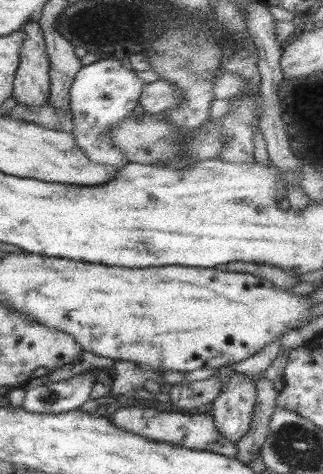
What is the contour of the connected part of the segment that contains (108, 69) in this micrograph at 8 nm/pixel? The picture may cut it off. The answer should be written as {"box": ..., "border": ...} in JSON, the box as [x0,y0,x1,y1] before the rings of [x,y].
{"box":[69,59,143,169],"border":[[[98,59],[78,69],[69,88],[69,113],[73,126],[70,133],[76,147],[88,161],[116,169],[128,163],[114,148],[114,144],[105,135],[105,130],[131,116],[134,106],[138,104],[143,84],[136,77],[136,71],[122,67],[119,59]]]}

